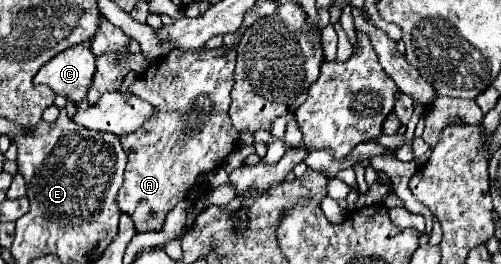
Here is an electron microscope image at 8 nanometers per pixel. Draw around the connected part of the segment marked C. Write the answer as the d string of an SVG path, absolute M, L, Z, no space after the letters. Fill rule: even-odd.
M81 42L57 54L39 70L39 74L35 74L33 82L45 84L55 94L79 104L87 96L95 72L95 56L89 46L91 42Z

